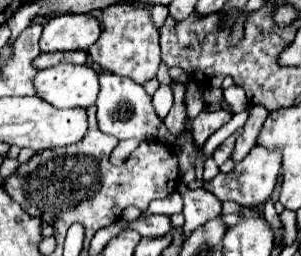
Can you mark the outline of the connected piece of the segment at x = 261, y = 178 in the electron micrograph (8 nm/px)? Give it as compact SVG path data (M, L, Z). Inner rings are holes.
M255 144L255 148L239 164L235 164L235 168L229 174L217 174L213 180L203 182L203 188L215 194L217 200L221 202L233 200L243 206L261 206L273 194L279 172L281 172L281 152Z

